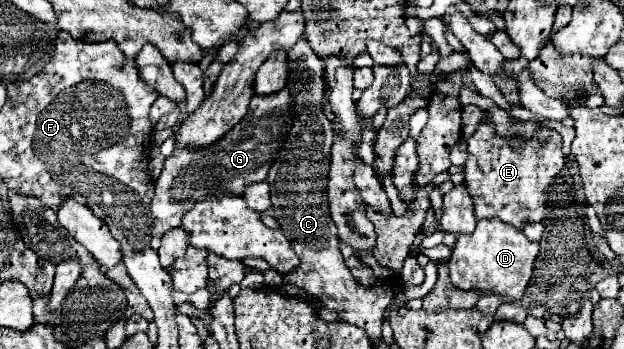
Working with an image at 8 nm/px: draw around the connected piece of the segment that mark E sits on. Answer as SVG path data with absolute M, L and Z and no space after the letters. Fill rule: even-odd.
M484 114L476 132L466 138L468 158L464 162L464 186L472 196L474 216L482 218L500 218L506 224L522 230L526 222L542 222L548 208L548 192L556 176L564 166L562 156L562 138L556 130L538 128L532 138L524 138L520 148L510 146L514 136L500 136L490 120ZM556 162L556 168L554 168Z

